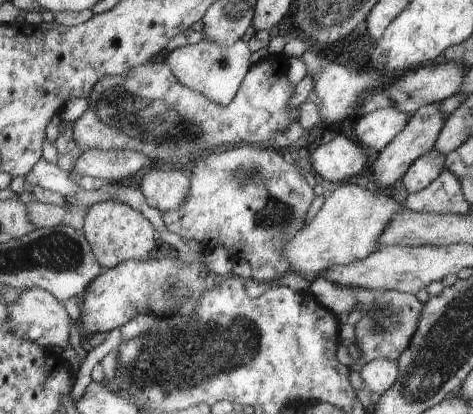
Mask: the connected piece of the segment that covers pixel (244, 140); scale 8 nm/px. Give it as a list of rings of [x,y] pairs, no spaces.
[[[272,54],[270,58],[252,65],[235,98],[227,105],[212,102],[207,96],[185,87],[169,66],[162,62],[147,62],[130,72],[104,77],[92,89],[84,113],[72,122],[69,138],[76,142],[84,153],[88,149],[130,149],[144,153],[154,162],[164,162],[164,166],[175,166],[185,172],[190,172],[200,158],[207,157],[212,151],[241,144],[275,147],[274,135],[285,132],[287,126],[296,121],[298,116],[297,108],[291,109],[287,105],[287,100],[294,94],[295,89],[295,86],[288,82],[285,73],[287,59],[284,54]]]

